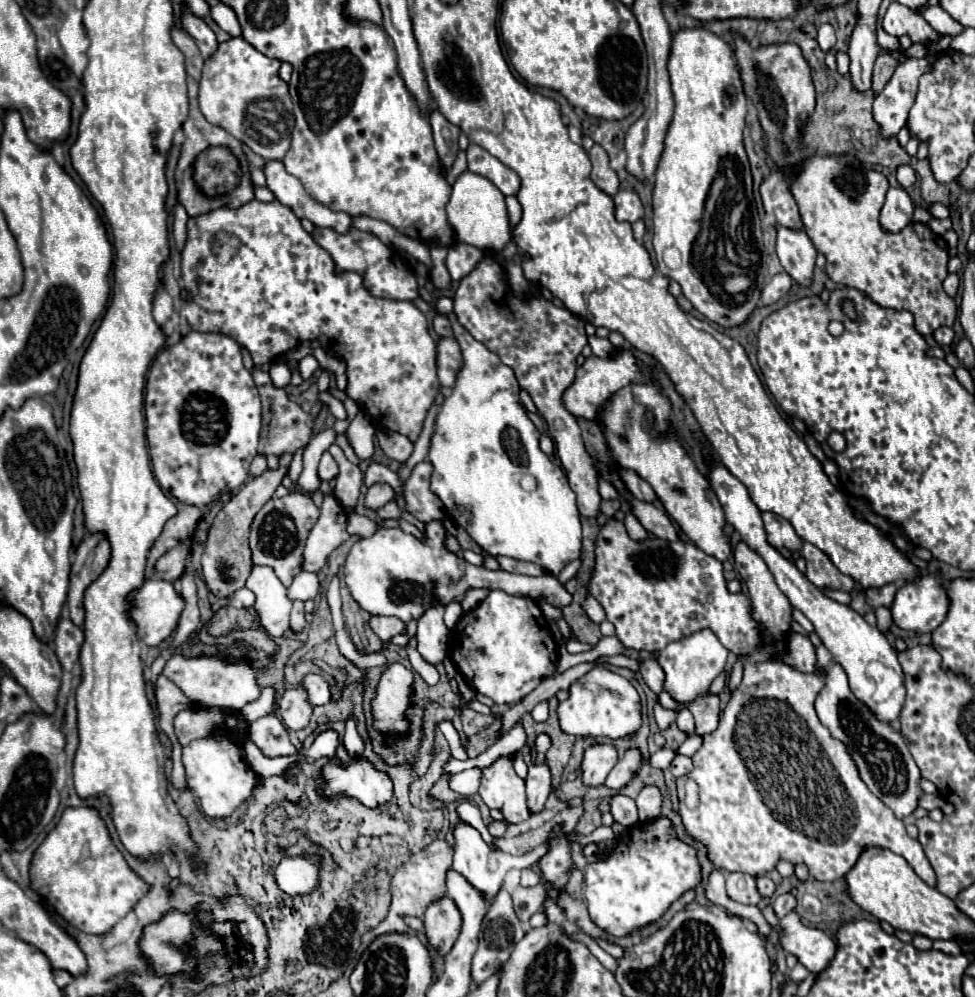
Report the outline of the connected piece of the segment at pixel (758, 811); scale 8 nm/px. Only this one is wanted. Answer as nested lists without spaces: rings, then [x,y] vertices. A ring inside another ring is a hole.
[[[739,541],[739,543],[735,545],[735,549],[733,549],[733,561],[735,561],[735,571],[739,573],[741,581],[743,581],[743,583],[747,585],[747,589],[749,589],[749,599],[751,599],[751,603],[753,603],[753,617],[755,617],[757,623],[761,625],[761,631],[763,631],[763,637],[765,637],[765,647],[761,647],[759,651],[755,651],[755,653],[745,661],[743,681],[741,681],[741,685],[731,693],[731,699],[729,699],[729,703],[727,703],[727,707],[723,709],[723,715],[721,715],[721,719],[719,719],[717,731],[705,735],[705,737],[703,737],[703,747],[693,755],[695,769],[693,769],[689,775],[677,779],[679,813],[681,813],[681,817],[683,817],[683,823],[685,823],[687,831],[689,831],[689,835],[691,835],[693,839],[699,839],[699,841],[707,847],[707,851],[709,851],[709,859],[711,859],[717,867],[721,867],[721,869],[725,869],[725,871],[743,871],[743,873],[749,873],[749,875],[761,875],[761,873],[765,873],[765,871],[775,869],[775,865],[777,865],[779,859],[789,859],[791,863],[805,863],[805,865],[809,867],[809,875],[815,877],[815,879],[819,879],[819,881],[833,881],[833,879],[845,877],[847,871],[851,871],[851,867],[855,867],[859,855],[861,855],[865,849],[883,847],[883,849],[891,849],[893,853],[905,857],[905,861],[913,867],[913,871],[915,871],[927,885],[935,887],[935,883],[937,883],[935,871],[933,871],[929,859],[925,857],[923,847],[919,845],[919,841],[917,841],[917,839],[911,839],[911,837],[907,835],[907,831],[905,831],[905,825],[893,815],[893,811],[891,811],[883,801],[879,801],[875,795],[871,795],[871,791],[867,789],[867,785],[859,779],[857,767],[855,767],[855,763],[851,761],[851,757],[849,757],[845,745],[843,745],[841,741],[833,739],[831,733],[829,733],[829,729],[823,727],[821,721],[817,719],[813,701],[815,701],[817,693],[823,689],[823,679],[817,677],[817,675],[799,673],[799,671],[795,671],[791,665],[783,663],[781,659],[775,659],[777,653],[783,653],[783,651],[785,651],[783,637],[785,637],[785,631],[791,629],[791,625],[789,625],[789,623],[791,623],[791,603],[789,603],[789,599],[779,591],[779,587],[777,587],[777,583],[775,583],[775,579],[773,579],[769,567],[765,565],[763,557],[761,557],[757,551],[753,551],[747,543]],[[749,769],[759,769],[759,787],[757,787],[757,783],[751,779]],[[687,779],[693,779],[693,781],[699,785],[701,803],[699,803],[697,809],[689,809],[689,807],[683,803],[683,799],[685,799],[685,781],[687,781]]]

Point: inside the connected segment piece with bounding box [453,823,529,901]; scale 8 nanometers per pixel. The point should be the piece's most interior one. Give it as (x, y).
(484, 867)

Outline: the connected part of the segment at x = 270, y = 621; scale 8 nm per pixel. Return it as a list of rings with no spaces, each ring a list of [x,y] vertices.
[[[255,565],[247,579],[247,589],[251,589],[257,597],[255,611],[263,629],[271,637],[281,637],[289,629],[291,601],[287,597],[287,589],[281,585],[275,571],[267,565]]]

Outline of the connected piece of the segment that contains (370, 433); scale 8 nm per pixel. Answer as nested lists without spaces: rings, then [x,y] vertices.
[[[363,411],[357,413],[357,417],[351,421],[345,435],[359,459],[369,459],[374,454],[375,427],[373,427],[369,415],[365,415]]]

